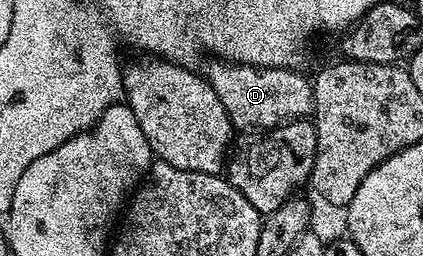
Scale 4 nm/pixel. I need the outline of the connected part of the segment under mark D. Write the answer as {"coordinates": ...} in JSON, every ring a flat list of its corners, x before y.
{"coordinates":[[221,59,210,60,210,65,203,70,203,76,209,86,219,95,219,103,223,103,223,111,231,119,234,130,257,129,268,131,276,129,279,125,286,125,289,121,299,121,308,118,313,112,313,82,307,76,297,73,296,68,287,69,262,69,255,65,238,65,226,63]]}

